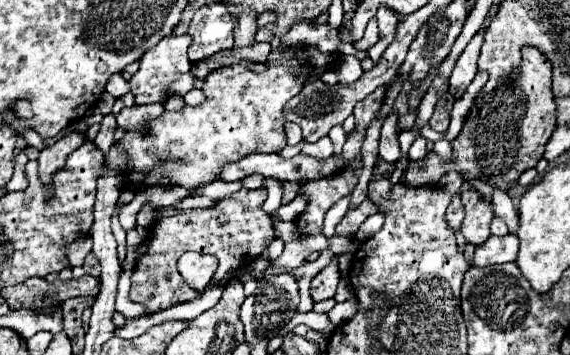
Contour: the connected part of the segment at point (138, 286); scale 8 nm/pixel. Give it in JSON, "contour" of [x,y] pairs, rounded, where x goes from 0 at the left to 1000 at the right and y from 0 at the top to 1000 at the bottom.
{"contour":[[[419,535],[416,546],[388,563],[370,592],[328,592],[314,608],[279,614],[261,654],[261,704],[247,721],[233,761],[230,823],[226,839],[258,862],[265,879],[279,879],[300,868],[318,851],[332,851],[342,839],[342,823],[328,811],[311,772],[311,732],[321,710],[342,704],[353,715],[374,715],[384,727],[384,761],[377,772],[381,789],[395,789],[405,755],[440,744],[461,699],[479,676],[479,620],[461,597],[461,569],[468,558],[468,535]]]}

